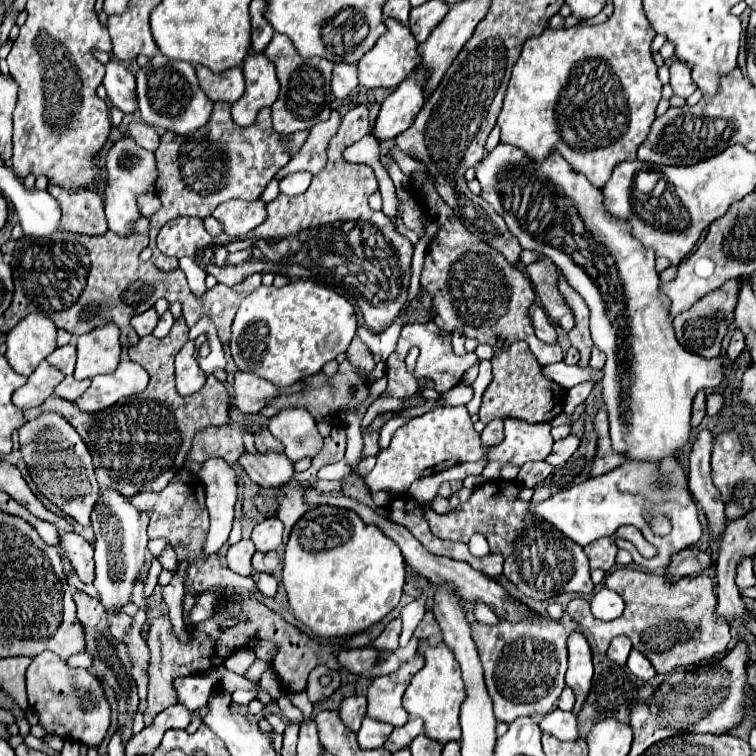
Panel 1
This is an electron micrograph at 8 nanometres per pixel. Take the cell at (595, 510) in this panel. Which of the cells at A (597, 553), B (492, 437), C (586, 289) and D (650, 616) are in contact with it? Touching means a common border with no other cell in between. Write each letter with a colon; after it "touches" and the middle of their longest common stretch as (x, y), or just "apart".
A: touches (604, 537)
B: apart
C: touches (652, 462)
D: touches (647, 571)

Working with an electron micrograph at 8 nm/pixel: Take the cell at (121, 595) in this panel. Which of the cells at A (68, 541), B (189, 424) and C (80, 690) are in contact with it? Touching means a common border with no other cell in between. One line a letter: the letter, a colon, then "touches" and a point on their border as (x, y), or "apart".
A: touches (93, 563)
B: touches (115, 490)
C: apart

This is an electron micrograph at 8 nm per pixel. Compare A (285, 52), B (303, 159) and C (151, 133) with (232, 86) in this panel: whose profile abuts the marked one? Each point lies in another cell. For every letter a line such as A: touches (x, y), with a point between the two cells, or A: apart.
A: apart
B: apart
C: apart

